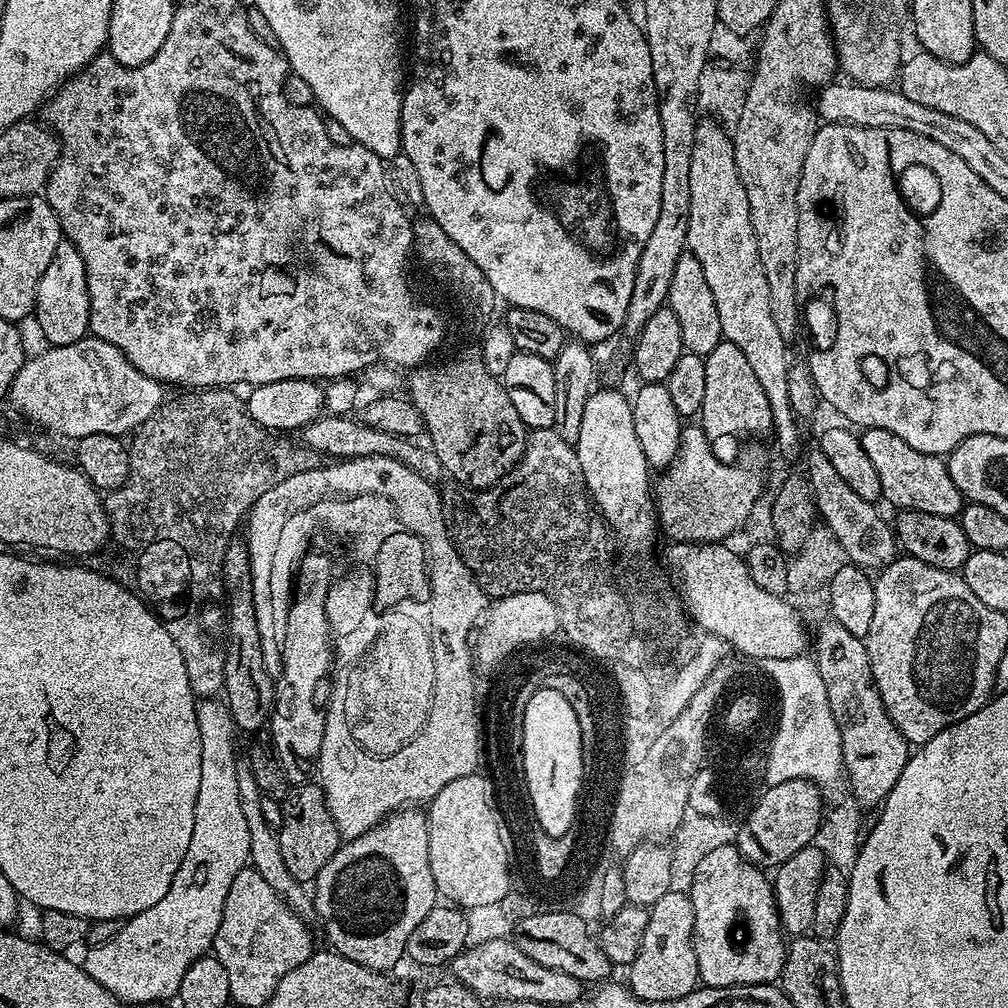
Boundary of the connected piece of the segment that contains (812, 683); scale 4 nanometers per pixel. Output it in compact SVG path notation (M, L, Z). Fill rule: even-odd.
M811 655L794 658L770 658L768 671L780 681L784 692L784 717L779 724L778 738L771 746L770 762L765 766L771 777L771 784L787 780L810 780L817 786L832 784L845 775L842 758L840 731L830 710L830 700L826 698L826 684Z

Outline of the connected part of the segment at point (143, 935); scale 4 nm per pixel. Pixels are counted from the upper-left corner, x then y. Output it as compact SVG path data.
M204 740L202 766L204 784L198 786L198 802L194 806L194 835L186 849L186 858L182 858L182 866L178 866L178 874L174 874L174 882L170 882L170 890L166 890L166 898L162 898L158 906L150 906L150 910L142 910L142 914L128 917L110 942L97 948L89 947L82 959L86 974L90 974L98 986L110 990L110 994L128 1006L152 1004L155 1000L168 1000L171 996L173 999L179 993L182 974L190 970L198 957L209 955L215 945L222 910L226 906L226 894L230 894L230 882L234 882L234 878L238 878L240 871L249 863L251 844L247 826L239 796L228 796L228 776L224 776L224 744L220 744L220 740Z

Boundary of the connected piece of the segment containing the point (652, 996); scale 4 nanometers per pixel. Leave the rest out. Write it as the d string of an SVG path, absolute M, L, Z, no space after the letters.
M687 891L662 894L662 898L648 908L648 929L627 972L627 987L639 1000L670 1002L696 991L700 971L694 939L694 906Z

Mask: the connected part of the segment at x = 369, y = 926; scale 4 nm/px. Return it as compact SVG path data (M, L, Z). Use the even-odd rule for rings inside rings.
M416 806L401 808L399 812L392 813L391 816L384 819L378 826L374 826L366 834L362 834L354 840L341 843L339 850L334 854L334 858L330 858L330 862L326 862L326 866L322 866L322 870L316 875L314 881L313 905L316 908L315 919L324 927L324 936L332 943L329 945L335 951L341 952L346 958L350 958L350 962L358 962L362 966L373 968L376 972L387 973L389 970L392 970L388 968L394 967L400 959L402 961L405 959L408 951L408 939L410 934L414 934L414 926L418 926L418 922L422 922L422 918L426 918L426 914L430 914L430 910L437 907L437 904L436 883L434 882L434 874L430 870L428 817Z

